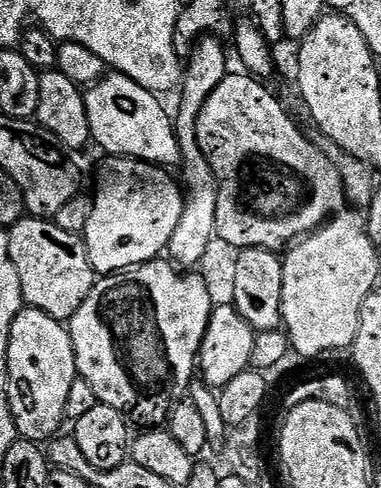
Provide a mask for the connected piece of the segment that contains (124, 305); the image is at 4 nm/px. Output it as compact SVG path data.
M164 257L97 278L90 289L90 297L82 301L78 313L74 313L67 324L74 345L76 374L94 389L97 403L118 409L133 424L141 423L139 426L144 429L167 424L169 409L185 398L197 374L202 337L212 309L202 275L185 273Z

